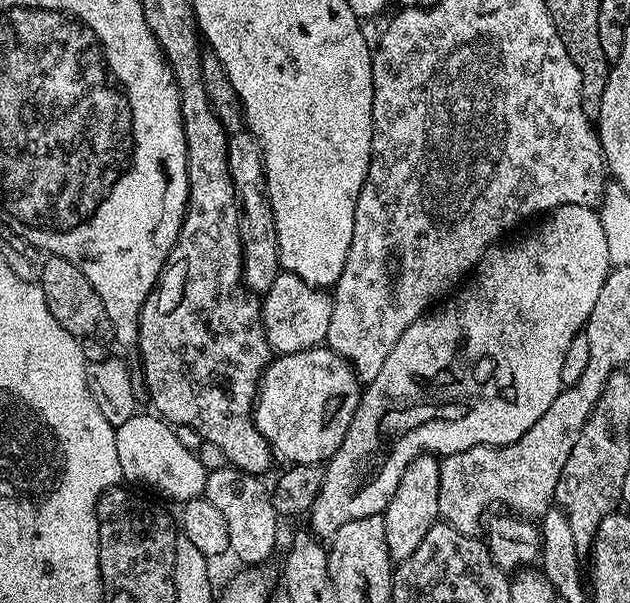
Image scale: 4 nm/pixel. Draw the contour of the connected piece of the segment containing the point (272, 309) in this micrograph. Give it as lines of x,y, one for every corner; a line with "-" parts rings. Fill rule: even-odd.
280,272
263,294
260,318
264,320
266,339
277,354
297,353
323,346
328,340
333,298
323,288
308,284
298,275

